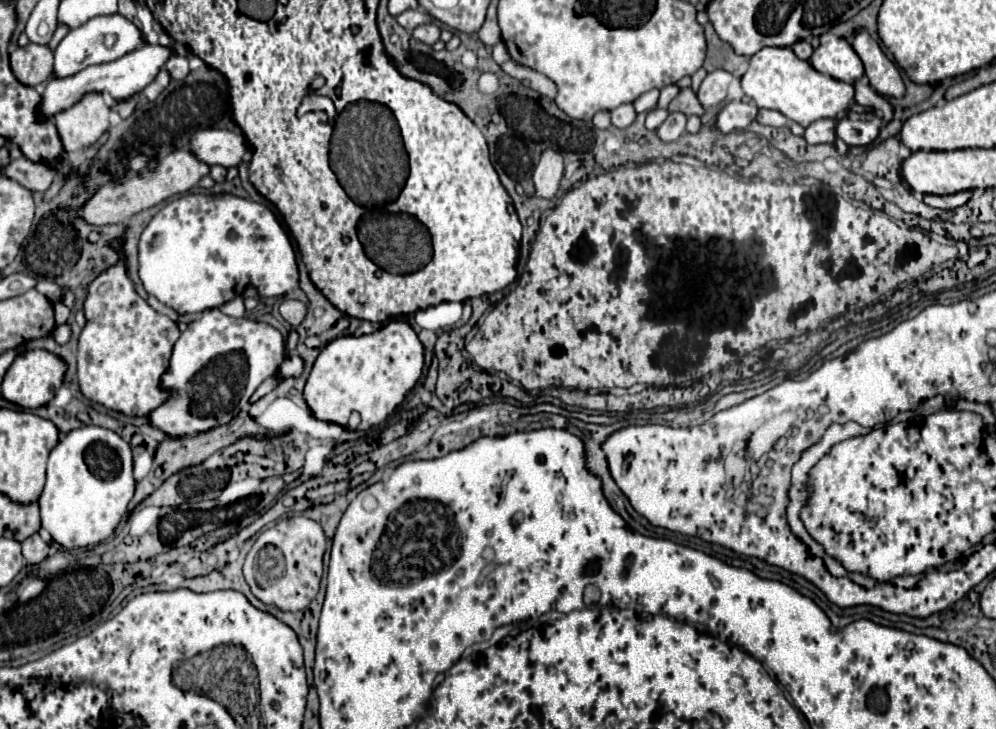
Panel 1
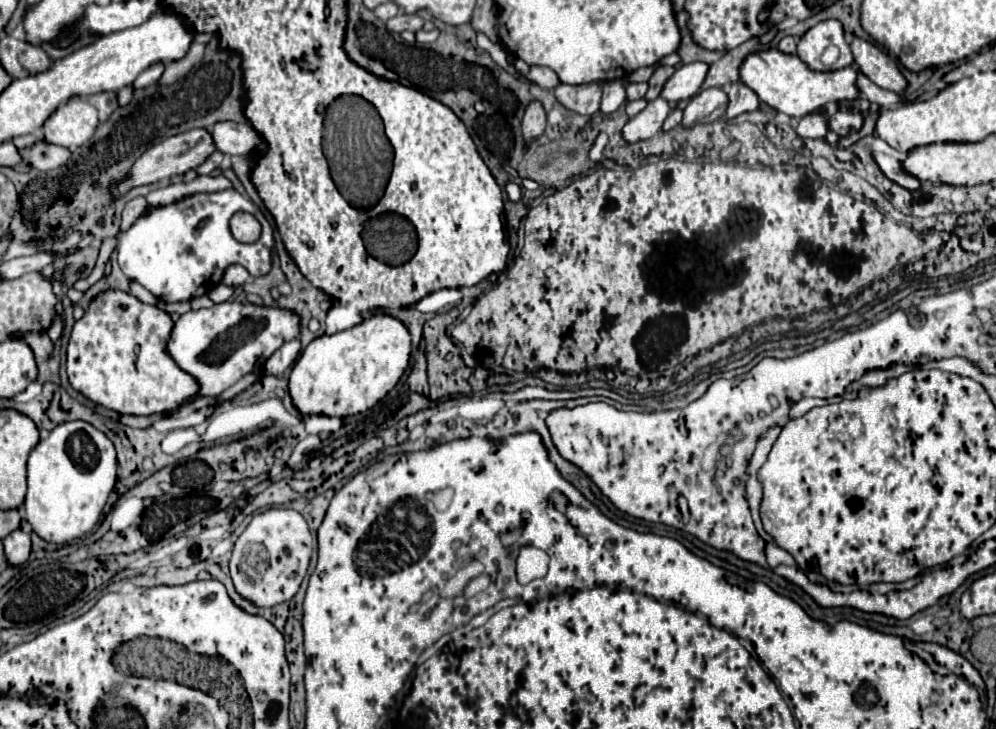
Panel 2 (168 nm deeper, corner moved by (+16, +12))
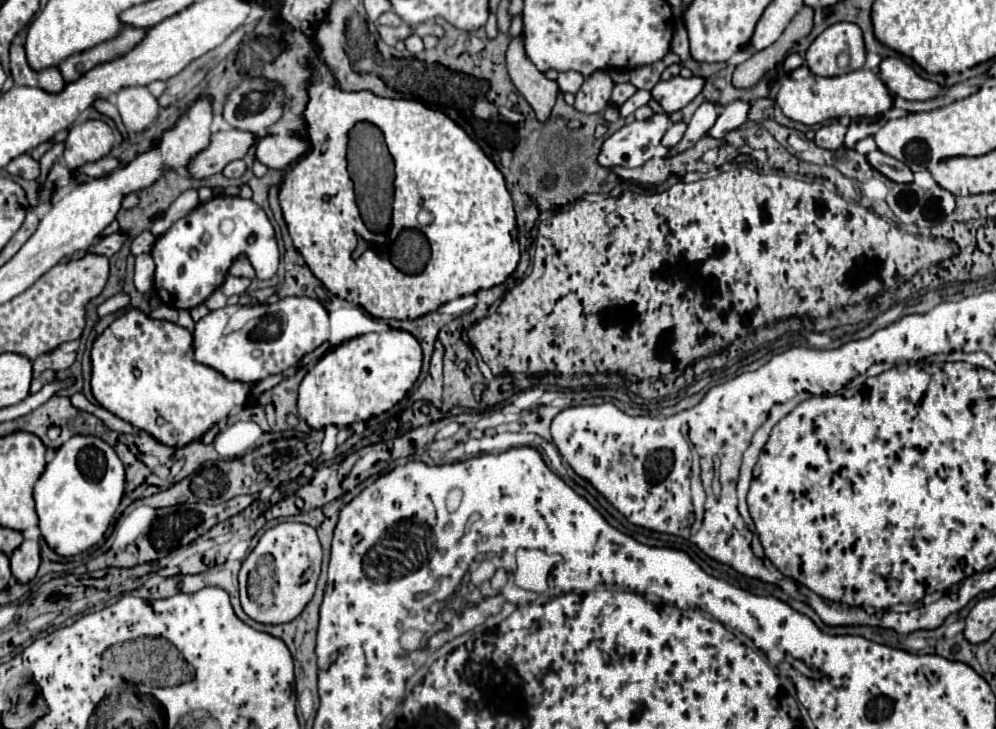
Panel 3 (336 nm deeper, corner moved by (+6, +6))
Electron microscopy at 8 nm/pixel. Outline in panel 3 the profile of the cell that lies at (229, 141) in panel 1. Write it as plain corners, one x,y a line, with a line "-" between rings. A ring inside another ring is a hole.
270,134
256,144
256,160
268,168
284,170
310,150
310,144
300,134

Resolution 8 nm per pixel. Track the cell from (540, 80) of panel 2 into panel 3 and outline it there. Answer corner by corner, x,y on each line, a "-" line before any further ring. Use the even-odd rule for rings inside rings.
570,70
570,72
560,72
556,82
558,82
558,88
560,88
562,92
572,92
572,94
576,94
578,88
582,86
584,78
582,78
582,74

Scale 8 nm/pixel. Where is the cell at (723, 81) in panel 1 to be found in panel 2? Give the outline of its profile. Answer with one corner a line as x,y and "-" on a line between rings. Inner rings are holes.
692,62
676,68
676,72
666,80
660,96
668,102
680,102
692,98
700,90
706,72
708,72
708,64
704,62

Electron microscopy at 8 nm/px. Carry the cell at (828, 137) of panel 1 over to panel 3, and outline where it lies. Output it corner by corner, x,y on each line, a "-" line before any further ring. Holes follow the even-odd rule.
834,122
834,124
822,126
820,130
816,130
814,144
820,148
826,148
826,150
838,150
844,142
844,134
846,134
846,128
842,124

